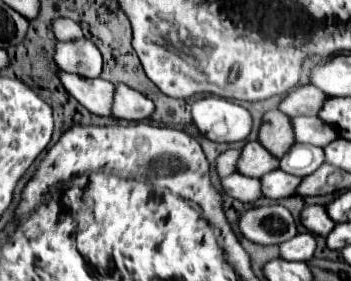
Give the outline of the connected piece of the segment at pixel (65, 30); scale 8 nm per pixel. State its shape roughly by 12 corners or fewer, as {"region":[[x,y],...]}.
{"region":[[71,19],[53,23],[59,41],[83,37],[81,27]]}

